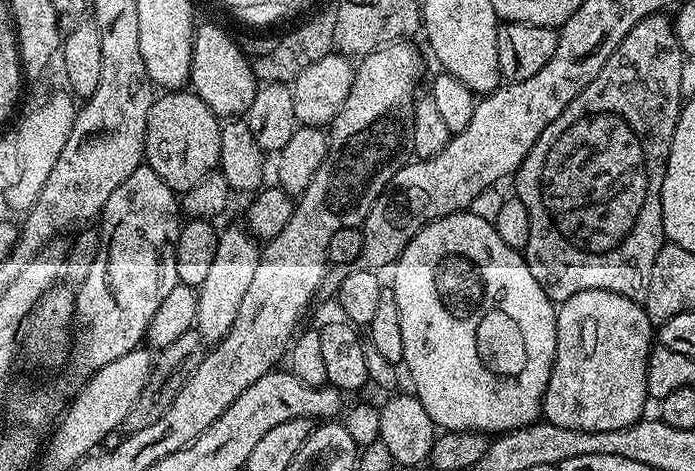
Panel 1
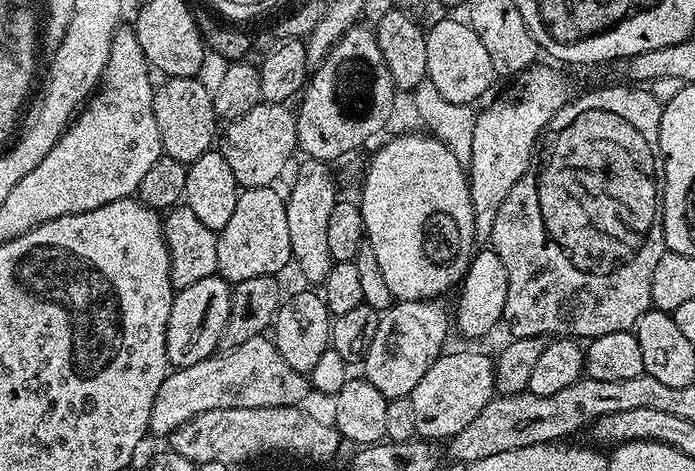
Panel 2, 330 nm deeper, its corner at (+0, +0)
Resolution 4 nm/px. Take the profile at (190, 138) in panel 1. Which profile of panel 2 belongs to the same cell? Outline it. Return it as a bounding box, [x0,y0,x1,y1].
[152,76,218,165]

